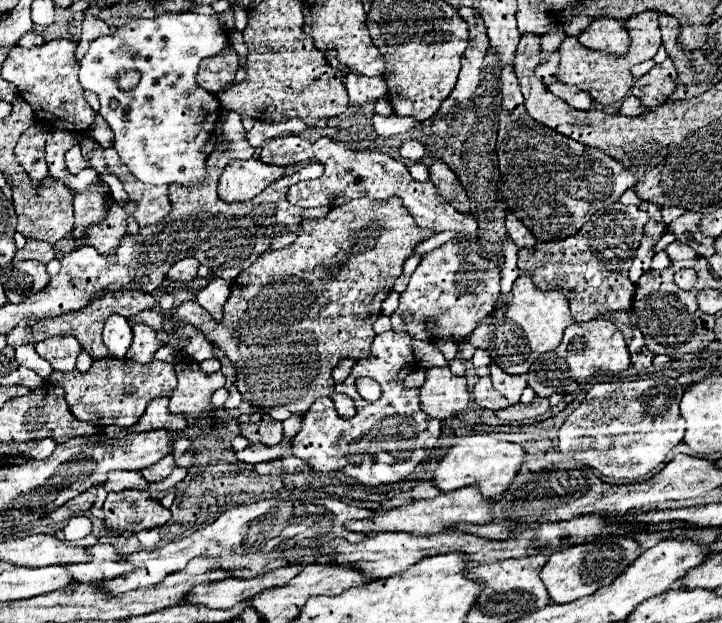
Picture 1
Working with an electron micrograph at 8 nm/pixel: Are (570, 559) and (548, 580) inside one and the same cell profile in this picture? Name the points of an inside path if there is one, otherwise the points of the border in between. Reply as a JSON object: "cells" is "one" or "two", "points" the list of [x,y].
{"cells":"one","points":[[559,568]]}

